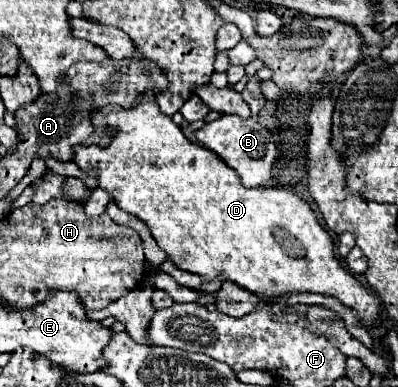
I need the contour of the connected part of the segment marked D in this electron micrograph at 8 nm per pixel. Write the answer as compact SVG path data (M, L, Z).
M152 94L144 96L144 100L142 100L136 108L132 108L132 110L124 110L124 108L120 108L120 106L106 106L106 108L100 108L100 110L92 116L92 122L94 122L96 126L114 126L114 128L118 128L118 132L114 134L112 144L110 144L108 148L76 146L76 158L74 158L76 166L78 166L82 172L86 172L86 174L96 176L96 178L98 178L98 186L104 188L106 192L110 192L112 198L114 198L114 202L116 202L124 212L134 214L134 216L140 218L140 220L150 228L150 232L152 232L154 240L158 242L158 246L168 254L168 260L172 260L178 268L182 268L182 270L186 270L186 272L192 272L192 274L198 274L198 276L204 276L208 282L218 280L218 278L230 280L230 282L238 284L240 288L244 288L244 290L248 290L248 292L254 292L254 294L258 294L258 296L268 296L268 298L282 298L282 296L290 296L290 294L296 294L296 292L316 292L316 294L334 296L334 298L338 298L344 306L348 306L348 308L352 308L352 310L358 312L358 326L362 326L362 328L372 328L372 326L380 320L380 300L378 300L378 296L376 296L370 288L362 286L346 268L342 268L340 260L338 260L336 254L334 254L334 242L332 242L330 234L318 224L318 218L316 218L314 210L312 210L302 198L298 198L294 192L290 192L290 190L286 190L286 188L252 188L252 190L244 188L242 182L240 182L240 178L238 178L238 174L236 174L230 166L226 166L212 150L208 150L208 148L204 148L204 146L198 146L198 144L192 144L190 140L184 138L180 126L176 126L176 124L172 122L172 118L164 116L164 114L158 110L156 100L154 100Z

